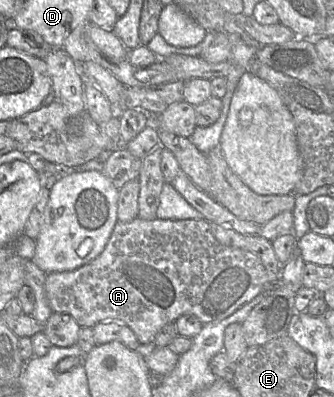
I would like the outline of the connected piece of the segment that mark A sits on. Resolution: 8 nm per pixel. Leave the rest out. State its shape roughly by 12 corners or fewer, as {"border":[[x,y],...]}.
{"border":[[205,219],[118,220],[48,273],[52,311],[140,344],[230,316],[274,282]]}

